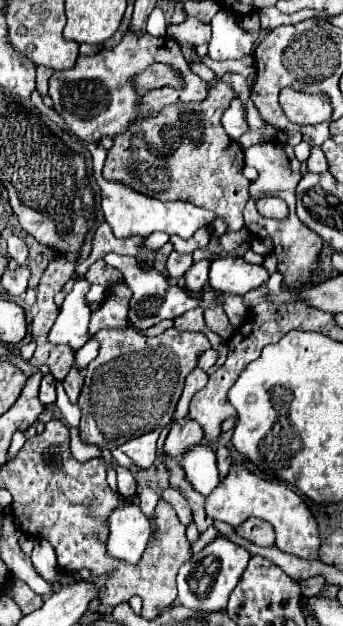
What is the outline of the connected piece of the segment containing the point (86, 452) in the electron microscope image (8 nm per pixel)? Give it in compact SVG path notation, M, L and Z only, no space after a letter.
M75 427L70 428L70 450L72 456L74 456L76 460L80 460L80 462L88 462L90 458L98 456L96 446L84 444L84 442L80 440L79 430Z

